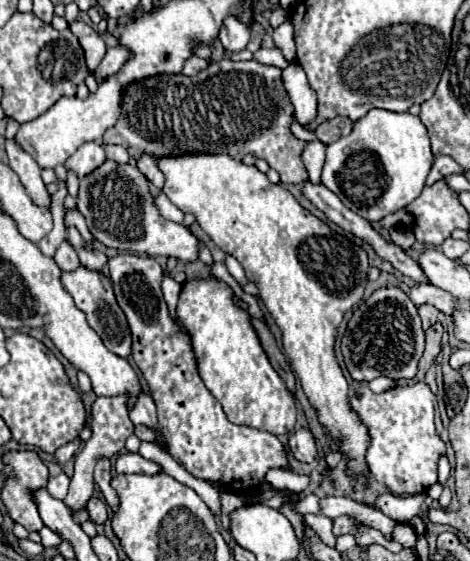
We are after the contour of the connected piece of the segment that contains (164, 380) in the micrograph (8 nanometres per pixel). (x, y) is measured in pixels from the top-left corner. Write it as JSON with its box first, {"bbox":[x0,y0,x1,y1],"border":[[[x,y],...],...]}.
{"bbox":[108,255,290,497],"border":[[[116,255],[108,261],[110,265],[110,279],[114,285],[114,293],[118,299],[118,305],[122,307],[130,331],[132,331],[132,357],[134,363],[138,365],[138,369],[142,371],[146,383],[148,383],[148,391],[154,399],[156,405],[156,413],[158,413],[158,431],[146,427],[146,425],[136,425],[134,427],[134,435],[140,441],[150,441],[150,443],[158,443],[158,435],[164,437],[164,451],[170,453],[190,475],[202,479],[202,481],[220,481],[224,487],[242,493],[246,497],[254,497],[258,493],[258,489],[266,483],[266,473],[270,469],[284,469],[290,471],[288,465],[288,457],[286,457],[286,449],[280,443],[280,439],[268,431],[260,431],[260,429],[252,429],[252,427],[240,427],[234,425],[226,419],[222,405],[218,403],[218,399],[206,389],[204,381],[198,375],[196,369],[196,359],[194,359],[194,351],[192,351],[192,341],[190,335],[184,333],[180,329],[180,325],[170,317],[168,305],[164,301],[162,289],[160,289],[160,281],[162,281],[162,267],[158,265],[156,259],[152,257],[142,257],[142,255]]]}

